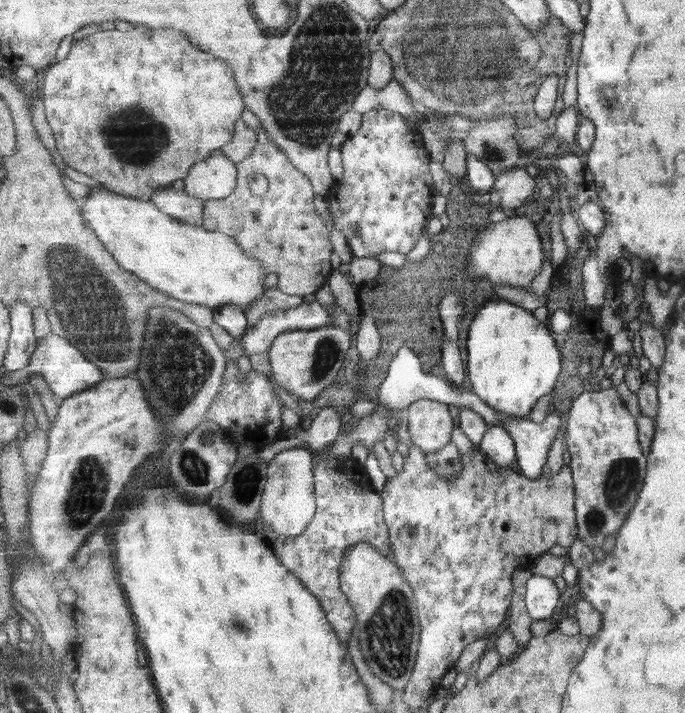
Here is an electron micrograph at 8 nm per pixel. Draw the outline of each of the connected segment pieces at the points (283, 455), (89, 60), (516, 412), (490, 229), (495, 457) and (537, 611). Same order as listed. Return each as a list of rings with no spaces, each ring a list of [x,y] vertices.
[[[309,448],[281,451],[268,462],[268,481],[261,503],[260,518],[265,526],[283,536],[302,535],[318,510],[314,467],[317,454]]]
[[[147,27],[143,32],[139,32],[139,30],[121,32],[114,28],[98,30],[83,39],[74,40],[66,58],[67,60],[55,62],[45,70],[41,93],[45,116],[57,142],[57,152],[69,168],[84,173],[97,181],[100,186],[105,186],[114,193],[126,197],[149,201],[155,190],[167,189],[176,180],[185,180],[195,164],[207,160],[215,151],[221,150],[234,140],[236,124],[241,120],[243,110],[247,110],[231,67],[220,58],[215,58],[212,54],[195,46],[190,41],[189,35],[174,28],[152,30]]]
[[[505,300],[488,302],[476,313],[469,328],[468,378],[472,392],[500,413],[517,418],[528,417],[537,401],[553,392],[561,374],[562,354],[555,344],[552,331],[545,322],[539,322],[535,318],[531,309]]]
[[[519,213],[504,221],[488,223],[477,233],[467,264],[469,278],[485,278],[493,284],[506,284],[531,290],[532,283],[544,272],[545,252],[535,224]]]
[[[500,424],[489,425],[479,450],[486,452],[492,462],[499,466],[511,467],[517,463],[516,442]]]
[[[533,575],[527,582],[526,608],[533,620],[551,619],[559,604],[561,592],[551,578]]]

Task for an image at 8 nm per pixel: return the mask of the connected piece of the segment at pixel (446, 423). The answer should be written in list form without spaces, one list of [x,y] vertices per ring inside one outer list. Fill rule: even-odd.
[[[421,399],[406,411],[411,442],[427,455],[437,452],[451,443],[453,418],[448,404],[437,400]]]

